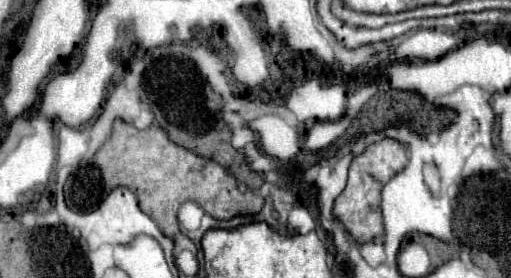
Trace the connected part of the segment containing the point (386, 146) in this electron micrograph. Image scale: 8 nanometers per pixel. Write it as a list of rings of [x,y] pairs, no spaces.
[[[384,138],[380,142],[370,144],[362,154],[358,154],[348,170],[348,184],[344,192],[336,198],[334,214],[340,222],[344,222],[350,236],[358,242],[368,242],[382,234],[382,188],[384,184],[396,176],[406,166],[406,146],[394,138]]]

